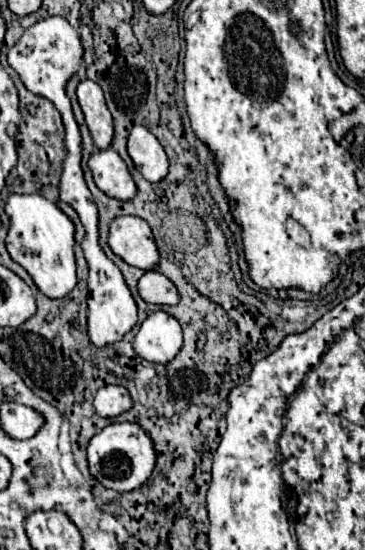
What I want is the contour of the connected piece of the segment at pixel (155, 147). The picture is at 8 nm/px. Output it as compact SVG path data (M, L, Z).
M136 125L128 137L128 153L140 173L156 183L168 175L168 155L162 143L142 125Z

